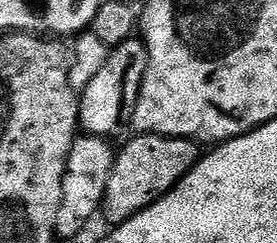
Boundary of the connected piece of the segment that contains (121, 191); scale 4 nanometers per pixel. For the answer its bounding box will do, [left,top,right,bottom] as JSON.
[100,134,199,226]

